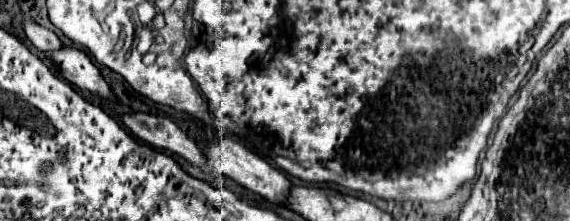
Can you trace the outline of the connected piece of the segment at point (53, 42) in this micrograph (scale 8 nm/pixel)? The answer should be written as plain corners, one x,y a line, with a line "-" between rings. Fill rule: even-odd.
28,20
24,22
24,32
28,36
28,40
40,50
40,52
52,52
52,50
60,50
62,48
62,42
60,38
48,30
48,28
42,28
40,24

